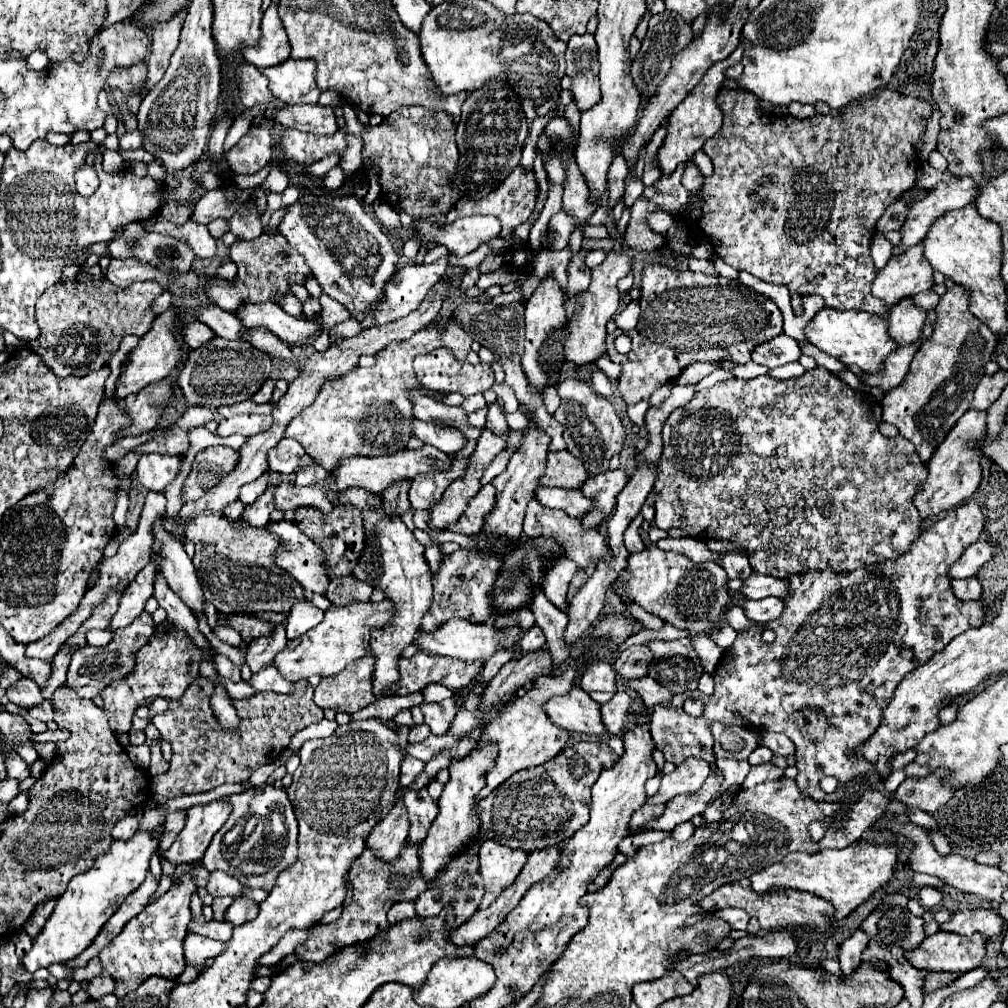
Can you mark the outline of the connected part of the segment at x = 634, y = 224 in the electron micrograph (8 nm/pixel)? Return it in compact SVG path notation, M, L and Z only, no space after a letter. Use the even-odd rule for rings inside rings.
M640 196L632 204L628 230L624 234L624 242L628 248L632 248L636 252L652 252L666 244L666 238L648 226L648 218L654 212L662 212L662 208L650 200L646 200L644 196Z

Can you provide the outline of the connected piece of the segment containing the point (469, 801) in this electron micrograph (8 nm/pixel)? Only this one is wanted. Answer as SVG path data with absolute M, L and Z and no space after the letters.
M476 744L476 750L472 750L466 758L462 758L460 762L454 762L454 764L450 766L450 782L444 786L444 792L442 792L442 796L440 796L440 800L438 800L440 812L438 812L436 820L432 822L432 828L428 830L428 836L426 836L426 840L420 844L420 850L418 850L418 854L420 854L420 872L422 872L422 878L424 878L424 880L434 880L434 878L438 878L438 874L446 870L446 864L448 864L454 856L458 856L458 852L462 852L462 848L466 848L466 844L468 844L470 840L474 840L476 834L480 834L480 818L478 818L478 806L476 806L474 796L486 786L486 784L484 784L484 774L486 774L486 772L490 770L490 766L494 764L494 756L496 756L496 746L494 746L494 744L488 744L488 746L484 746L484 748L478 748L478 744Z

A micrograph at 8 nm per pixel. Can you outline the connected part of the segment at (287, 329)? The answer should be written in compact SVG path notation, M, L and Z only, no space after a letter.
M276 302L242 304L242 310L234 312L246 328L264 326L288 344L308 344L320 336L320 326L308 320L298 320L286 314Z

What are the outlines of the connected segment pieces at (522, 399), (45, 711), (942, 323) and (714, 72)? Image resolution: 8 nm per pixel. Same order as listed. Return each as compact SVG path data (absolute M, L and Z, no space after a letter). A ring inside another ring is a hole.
M464 302L456 308L454 316L460 320L460 324L466 328L466 332L480 344L480 346L486 346L492 350L494 358L502 364L504 368L504 374L506 374L506 384L514 390L518 402L520 402L520 408L522 410L532 410L534 412L534 420L536 424L552 438L550 442L550 450L552 452L558 452L558 450L564 450L566 448L566 442L562 438L562 424L558 424L554 420L554 416L550 416L544 408L544 402L542 398L536 394L536 390L528 384L522 368L520 368L520 356L522 356L522 340L524 340L524 332L522 332L522 304L520 302L512 302L512 304L506 304L506 306L494 306L490 302Z
M44 700L42 704L38 704L38 708L30 708L28 714L30 714L32 718L38 718L38 720L42 720L42 722L48 722L48 720L54 718L54 708L52 708L52 704L50 704L48 700Z
M955 285L936 304L936 322L928 340L924 340L910 362L910 372L900 386L886 392L882 400L882 420L894 424L898 434L908 438L922 462L928 462L938 444L954 428L958 418L970 408L974 390L984 376L984 364L992 358L998 336L972 316L968 309L967 295L962 286Z
M740 44L726 60L720 60L720 62L712 64L708 68L708 72L702 76L702 82L698 86L694 86L690 90L690 94L672 112L672 116L668 120L668 126L666 126L664 144L658 150L658 166L660 166L662 176L672 174L678 164L690 162L690 158L704 146L704 142L718 132L718 128L722 124L722 110L716 104L716 94L718 94L718 90L720 90L720 86L724 82L726 68L730 68L730 66L734 66L734 64L738 64L742 60L742 50L744 50L744 46Z

